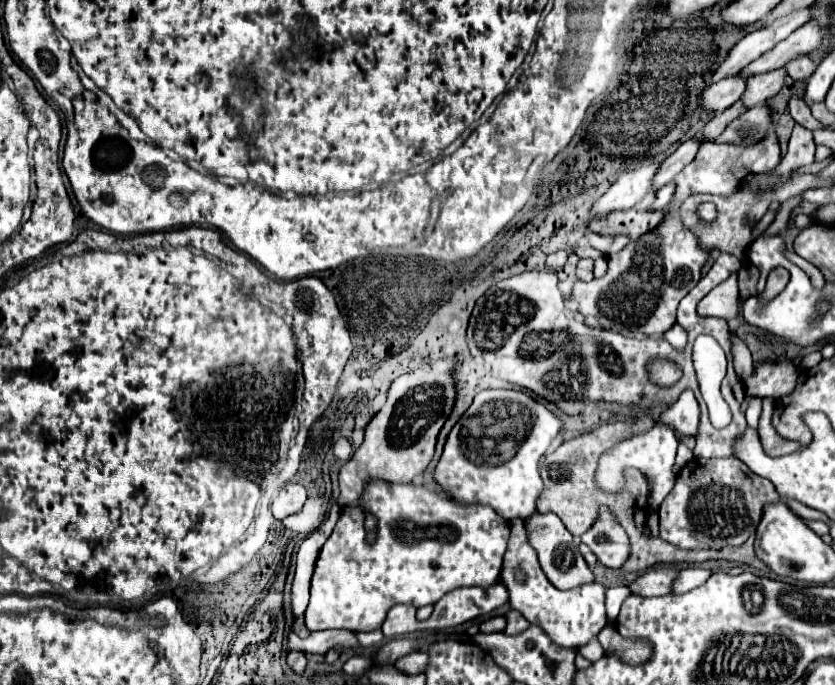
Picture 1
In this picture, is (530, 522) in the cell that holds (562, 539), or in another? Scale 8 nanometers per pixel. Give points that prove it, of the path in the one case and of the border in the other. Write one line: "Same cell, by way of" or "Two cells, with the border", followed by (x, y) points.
Same cell, by way of (554, 538)

